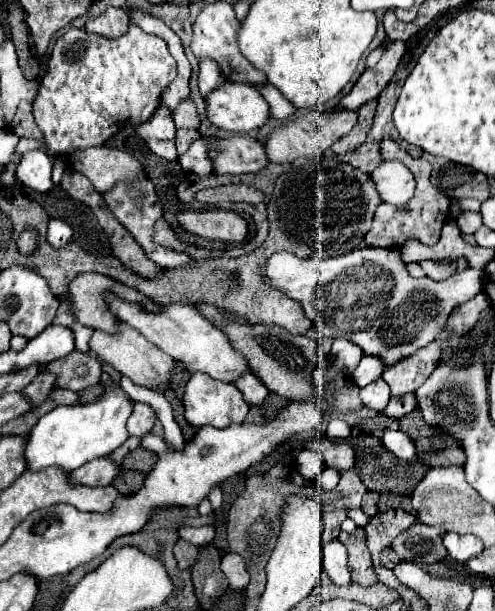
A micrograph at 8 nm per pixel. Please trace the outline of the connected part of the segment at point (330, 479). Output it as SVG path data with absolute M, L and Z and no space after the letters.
M324 469L324 473L322 473L322 477L320 477L320 485L322 485L322 489L324 491L332 491L336 485L338 485L338 481L340 481L340 475L334 471L334 469Z

